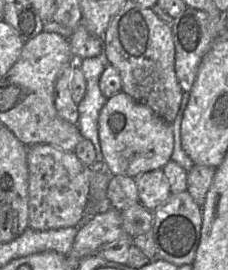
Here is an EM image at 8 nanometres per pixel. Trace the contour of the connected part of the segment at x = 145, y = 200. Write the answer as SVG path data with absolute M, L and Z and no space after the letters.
M162 169L146 172L133 179L136 182L140 203L152 212L171 195L168 180Z

